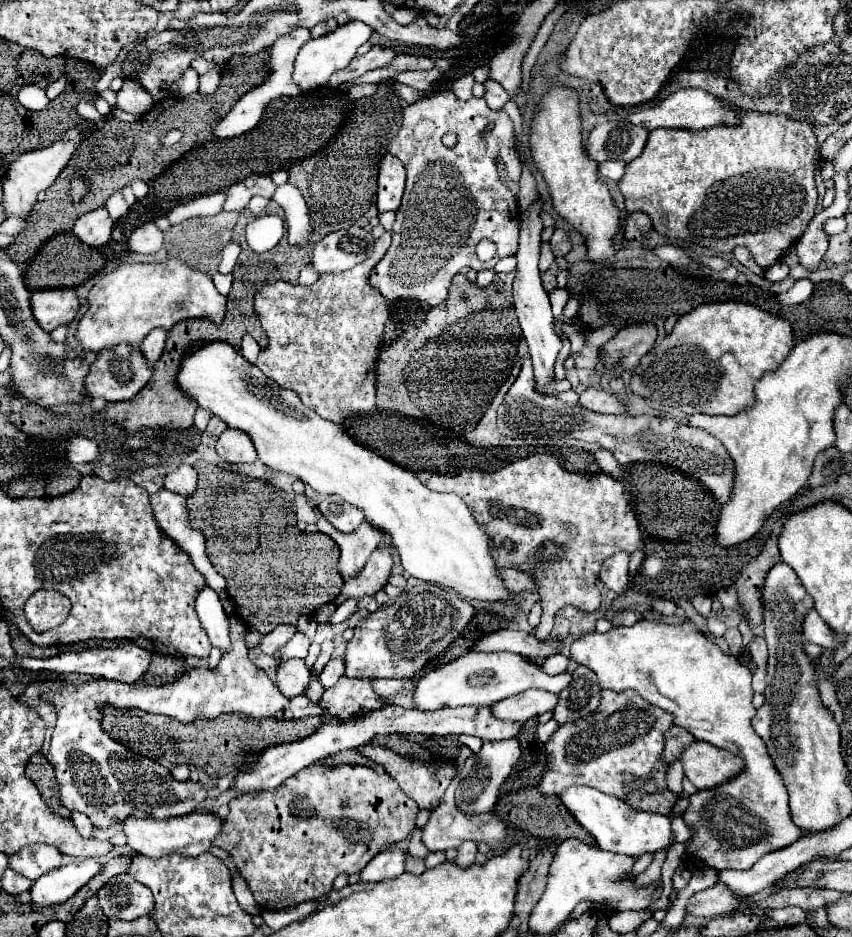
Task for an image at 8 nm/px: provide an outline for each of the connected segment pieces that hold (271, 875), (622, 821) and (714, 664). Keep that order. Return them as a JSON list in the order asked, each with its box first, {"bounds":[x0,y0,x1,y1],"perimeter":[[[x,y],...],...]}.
[{"bounds":[213,761,417,909],"perimeter":[[[317,761],[275,789],[243,793],[231,799],[229,815],[213,845],[233,857],[261,909],[293,909],[305,901],[317,901],[327,895],[339,873],[361,873],[377,853],[407,839],[415,829],[417,813],[417,803],[401,791],[389,773],[377,773],[363,765],[325,765]]]},{"bounds":[561,787,675,857],"perimeter":[[[569,787],[561,795],[561,801],[573,813],[573,817],[595,837],[597,845],[605,851],[639,857],[643,853],[657,853],[661,849],[667,849],[675,841],[673,831],[671,831],[671,821],[667,815],[637,811],[637,809],[629,807],[623,799],[605,795],[597,789]]]},{"bounds":[571,619,801,871],"perimeter":[[[641,619],[631,627],[613,627],[607,633],[593,631],[579,637],[573,643],[571,657],[597,673],[601,689],[637,691],[649,703],[671,713],[675,725],[685,727],[699,741],[707,741],[715,747],[733,751],[745,761],[743,773],[737,775],[733,781],[727,781],[717,789],[697,791],[695,795],[691,795],[691,805],[683,813],[683,819],[687,825],[695,825],[695,837],[689,843],[687,853],[693,853],[695,849],[697,861],[711,865],[717,871],[749,869],[765,853],[787,847],[801,837],[801,829],[797,829],[797,825],[789,821],[789,797],[781,781],[781,775],[777,773],[773,761],[769,761],[765,743],[761,741],[761,737],[757,737],[757,733],[751,727],[755,707],[751,703],[753,689],[749,667],[743,665],[735,655],[721,651],[719,645],[705,639],[693,621],[687,621],[683,625],[669,625],[663,621]]]}]

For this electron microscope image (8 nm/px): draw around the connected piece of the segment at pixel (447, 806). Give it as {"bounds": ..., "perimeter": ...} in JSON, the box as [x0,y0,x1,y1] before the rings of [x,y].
{"bounds":[423,746,515,855],"perimeter":[[[467,746],[461,747],[459,757],[456,759],[457,775],[449,785],[449,789],[445,791],[443,803],[439,803],[439,807],[429,817],[429,823],[423,827],[423,843],[429,851],[445,851],[445,849],[455,849],[463,841],[485,841],[491,847],[491,851],[495,851],[495,855],[503,855],[507,849],[511,849],[515,845],[515,841],[507,841],[507,837],[511,835],[511,827],[503,819],[499,819],[495,815],[495,811],[489,811],[483,815],[467,815],[467,813],[459,811],[455,805],[455,791],[460,785],[459,771],[471,753],[472,751]]]}

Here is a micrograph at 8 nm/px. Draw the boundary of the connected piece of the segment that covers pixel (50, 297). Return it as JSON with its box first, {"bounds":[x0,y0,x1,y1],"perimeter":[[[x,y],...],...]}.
{"bounds":[31,289,81,331],"perimeter":[[[41,289],[31,293],[31,307],[45,331],[67,325],[75,319],[81,303],[75,289]]]}

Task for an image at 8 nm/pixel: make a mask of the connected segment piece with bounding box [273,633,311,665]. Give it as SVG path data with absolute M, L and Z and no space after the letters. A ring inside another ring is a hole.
M295 633L281 649L275 651L273 659L275 659L277 665L279 665L279 661L289 661L289 659L295 659L295 657L305 659L307 653L309 653L309 645L311 645L311 641L303 633Z

